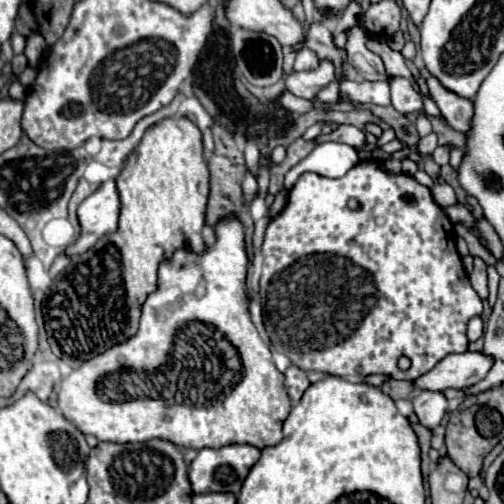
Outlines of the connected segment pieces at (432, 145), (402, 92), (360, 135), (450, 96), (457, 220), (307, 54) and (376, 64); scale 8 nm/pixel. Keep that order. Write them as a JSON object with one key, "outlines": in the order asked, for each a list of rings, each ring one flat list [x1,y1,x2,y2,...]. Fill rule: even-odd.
{"outlines":[[[433,132,429,135,422,137,417,144,418,150,420,152,432,152,432,150,436,149,438,146,438,136,436,136]],[[392,78,390,80,390,88,392,88,392,106,396,110,404,112,404,110,422,110,424,108,422,96,414,90,410,80]],[[340,124,336,130,332,130,332,134,328,136,318,136,318,144,320,142,326,142,326,140,334,140,334,142,344,142,344,144,350,144,354,148,362,148,366,144,364,140,364,132,358,130,356,126,350,126,350,124]],[[434,76,428,78,428,88,430,88,434,102,442,110,446,122,454,130,466,134,470,130,470,116,474,114,474,100,466,100,466,98,454,94,454,92,442,88,440,80,434,78]],[[456,202,454,206,448,206,444,212,448,214,450,220,454,220,454,224,462,224,462,226,466,226,466,228,474,228,476,222,478,222,478,220,472,216,472,212,466,208,466,204,460,204,460,202]],[[302,48,296,54,296,62,294,62,294,70,296,72,300,72,300,70,312,70,312,68,317,68,318,66,319,59,310,48]],[[360,24,346,30,346,46,344,48,346,48,348,64,364,80,386,78,386,74,384,74,386,70,384,70,384,64,382,64,380,56,366,48,366,40,368,40,368,32]]]}

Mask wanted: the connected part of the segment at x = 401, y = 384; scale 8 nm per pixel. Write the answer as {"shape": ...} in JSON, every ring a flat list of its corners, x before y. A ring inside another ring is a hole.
{"shape":[[390,378,390,380,382,386,382,390,384,390,388,396,392,396,394,400,406,400,406,398,414,392,414,384,412,384,412,382,404,382,404,380,394,380,394,378]]}

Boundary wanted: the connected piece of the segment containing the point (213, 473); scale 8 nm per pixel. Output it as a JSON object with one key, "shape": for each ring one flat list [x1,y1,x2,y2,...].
{"shape":[[230,444,230,446,222,446,218,450,214,450,214,448,200,450,198,456,192,460,190,470,188,470,188,478,190,478,194,494,204,494,204,492,238,494,244,478,248,476,250,468,258,462,258,458,260,458,260,450,250,446,250,444]]}

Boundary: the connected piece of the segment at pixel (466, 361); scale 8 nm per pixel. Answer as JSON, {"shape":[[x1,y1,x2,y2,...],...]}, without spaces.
{"shape":[[466,350,450,354,440,360,428,374,414,380,420,390,446,390,446,388,470,388,478,384,492,368,494,358,484,352]]}

